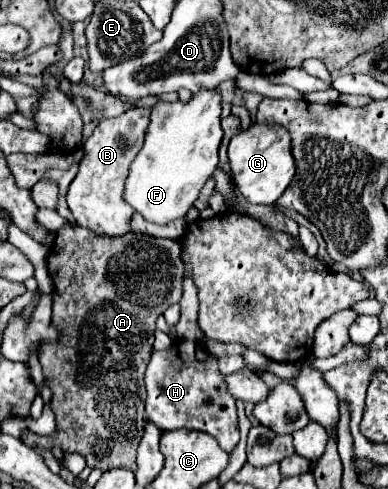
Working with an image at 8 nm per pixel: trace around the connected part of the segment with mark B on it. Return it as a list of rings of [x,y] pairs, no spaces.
[[[131,107],[123,115],[103,119],[93,135],[85,141],[85,157],[79,163],[79,173],[67,191],[67,203],[79,227],[85,227],[97,235],[123,235],[129,231],[131,205],[123,199],[129,165],[139,153],[149,121],[149,109]]]

